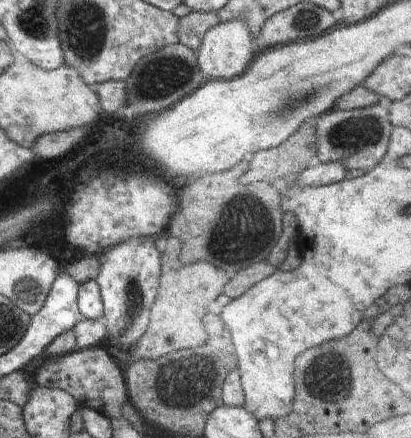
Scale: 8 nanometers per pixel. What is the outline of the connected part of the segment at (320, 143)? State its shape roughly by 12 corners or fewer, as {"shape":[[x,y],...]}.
{"shape":[[388,102],[315,120],[317,157],[373,169],[387,157]]}

